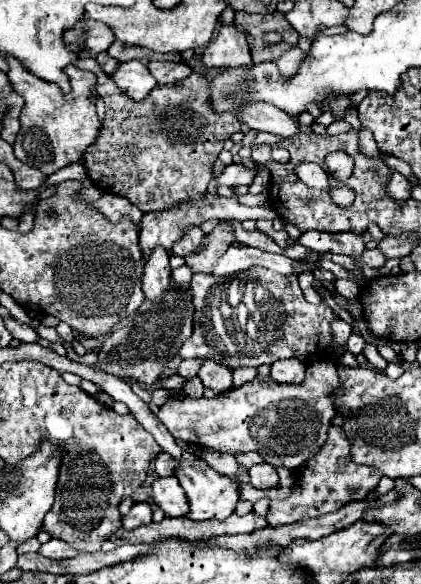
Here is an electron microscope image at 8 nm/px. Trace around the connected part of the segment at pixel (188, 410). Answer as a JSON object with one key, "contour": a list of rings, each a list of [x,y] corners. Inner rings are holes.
{"contour":[[[316,360],[308,364],[302,384],[276,384],[270,376],[258,376],[214,398],[168,398],[158,412],[158,420],[178,440],[188,440],[232,456],[238,452],[258,452],[272,466],[296,470],[324,446],[328,428],[338,414],[332,404],[332,392],[340,384],[336,370],[332,360]]]}

